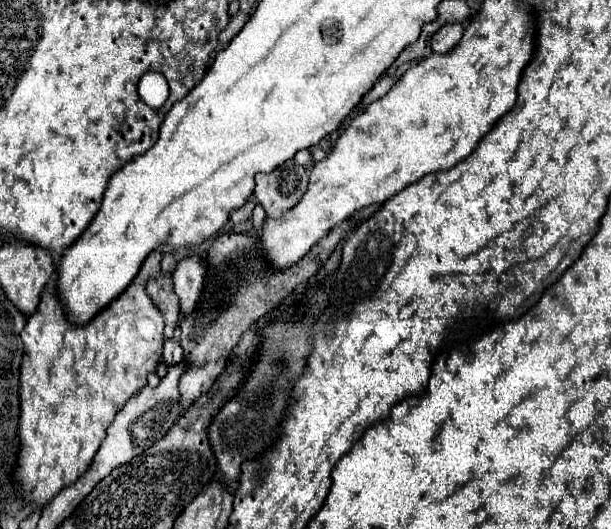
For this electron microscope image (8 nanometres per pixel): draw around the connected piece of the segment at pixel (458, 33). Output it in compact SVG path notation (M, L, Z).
M445 24L433 38L431 38L431 48L437 54L447 54L457 46L457 42L463 36L463 26L461 24Z

